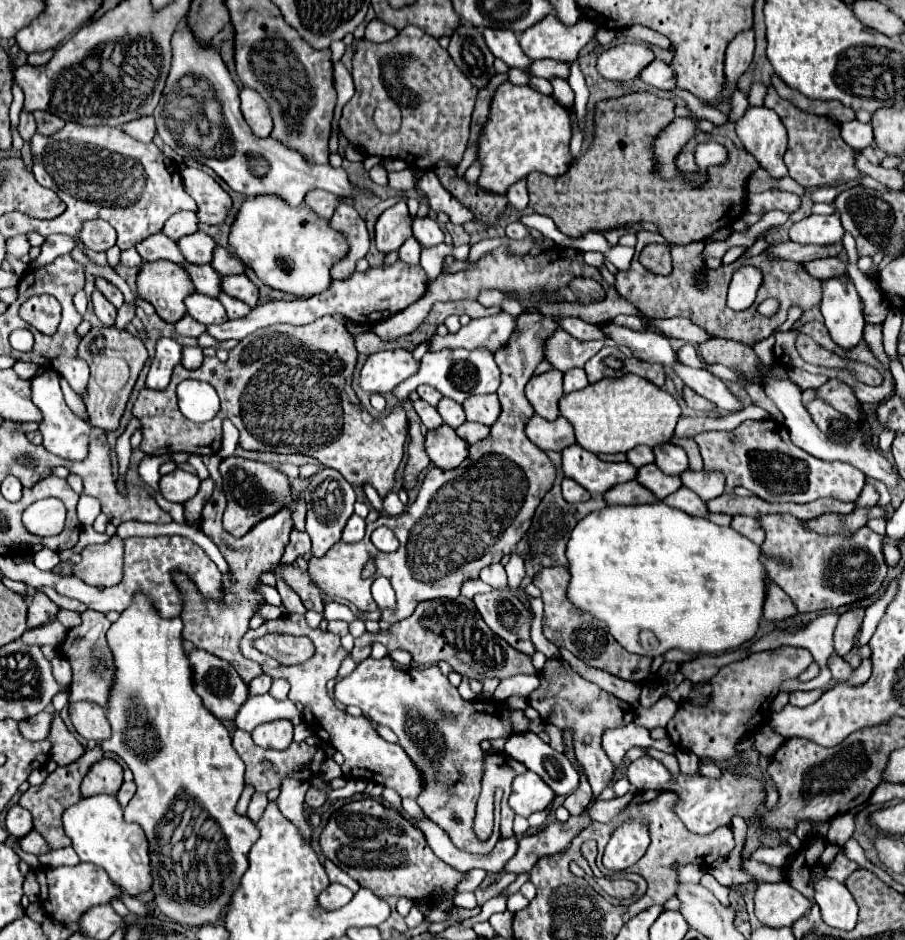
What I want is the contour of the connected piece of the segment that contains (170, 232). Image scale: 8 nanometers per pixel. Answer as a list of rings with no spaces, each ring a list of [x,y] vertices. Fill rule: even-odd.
[[[181,211],[181,213],[177,213],[177,215],[173,215],[173,217],[167,219],[167,223],[165,223],[165,227],[163,227],[163,233],[165,233],[167,237],[179,241],[181,237],[195,233],[195,231],[199,229],[197,223],[199,223],[199,221],[197,221],[197,215],[195,215],[195,213],[191,213],[191,211]]]

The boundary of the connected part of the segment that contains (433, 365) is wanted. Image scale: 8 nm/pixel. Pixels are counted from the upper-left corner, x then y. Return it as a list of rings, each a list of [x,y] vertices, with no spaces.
[[[485,347],[479,349],[441,349],[441,351],[429,351],[425,353],[425,357],[421,359],[421,371],[417,371],[417,375],[409,377],[409,381],[401,383],[401,387],[397,387],[393,393],[397,395],[399,401],[407,401],[409,393],[417,389],[417,385],[427,383],[431,387],[435,387],[441,395],[463,403],[467,397],[471,395],[487,395],[487,393],[495,393],[499,389],[501,383],[501,371],[493,359],[493,353]]]

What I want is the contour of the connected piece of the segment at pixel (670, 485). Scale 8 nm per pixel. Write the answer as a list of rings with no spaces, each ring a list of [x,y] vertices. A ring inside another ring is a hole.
[[[653,463],[639,469],[637,481],[639,481],[643,487],[647,487],[659,501],[663,501],[667,495],[675,493],[675,491],[683,485],[679,477],[675,477],[675,475],[665,475],[665,473],[663,473],[659,467],[655,467]]]

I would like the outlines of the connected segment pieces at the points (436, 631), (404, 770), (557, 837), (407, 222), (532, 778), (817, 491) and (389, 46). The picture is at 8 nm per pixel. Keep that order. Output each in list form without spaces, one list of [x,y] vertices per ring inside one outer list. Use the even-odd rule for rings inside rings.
[[[463,595],[457,599],[433,599],[433,601],[423,601],[417,605],[415,613],[395,625],[389,627],[389,631],[379,631],[379,633],[365,633],[355,639],[355,649],[351,657],[355,663],[361,663],[371,655],[373,643],[383,643],[389,647],[389,652],[401,649],[413,653],[413,661],[421,665],[437,665],[439,661],[449,663],[453,671],[457,671],[463,677],[469,679],[505,679],[513,677],[519,673],[533,675],[537,673],[531,665],[531,657],[513,649],[505,639],[497,637],[481,619],[475,603]]]
[[[285,615],[281,619],[267,621],[259,629],[249,629],[240,642],[240,651],[246,658],[257,661],[267,675],[285,677],[291,683],[289,699],[299,701],[303,705],[303,721],[315,731],[315,735],[321,741],[329,743],[331,747],[335,747],[345,757],[345,763],[341,765],[341,771],[343,771],[341,777],[343,779],[365,777],[369,781],[375,781],[375,783],[381,783],[385,787],[395,789],[401,797],[417,797],[421,793],[421,773],[417,771],[417,767],[413,767],[413,763],[409,763],[409,757],[405,755],[405,751],[399,745],[383,741],[367,717],[345,715],[343,711],[339,711],[335,707],[333,699],[329,697],[325,685],[327,685],[327,681],[337,677],[339,665],[347,657],[347,651],[341,647],[341,641],[337,635],[333,635],[329,631],[321,631],[321,629],[311,629],[305,621],[305,615]],[[267,633],[305,635],[315,643],[317,653],[313,655],[313,659],[309,659],[301,665],[289,665],[289,667],[281,665],[273,657],[259,653],[253,647],[253,641],[267,635]]]
[[[585,811],[579,817],[569,817],[567,823],[557,823],[553,821],[549,827],[545,827],[543,831],[523,837],[519,841],[519,849],[517,853],[505,863],[503,873],[523,873],[523,871],[531,871],[531,867],[547,855],[555,855],[557,851],[563,851],[569,841],[579,835],[579,831],[583,827],[587,827],[591,823],[589,813]]]
[[[399,201],[397,205],[389,207],[375,225],[375,245],[383,253],[397,251],[411,233],[411,215],[407,211],[407,203]]]
[[[533,771],[517,775],[513,781],[513,793],[509,797],[509,805],[521,817],[529,817],[531,813],[547,809],[555,799],[551,787],[541,781],[541,777]]]
[[[771,419],[743,421],[733,431],[703,431],[695,437],[695,441],[701,447],[705,469],[725,473],[727,491],[741,485],[771,503],[811,503],[819,497],[857,501],[865,484],[865,474],[847,463],[821,461],[793,445],[787,427]]]
[[[411,25],[401,29],[387,43],[369,43],[361,39],[357,41],[351,75],[355,95],[343,107],[339,119],[341,133],[349,143],[357,143],[367,155],[403,159],[411,167],[421,169],[433,169],[441,159],[453,165],[463,159],[477,89],[461,75],[437,39]],[[385,99],[393,99],[403,113],[399,131],[389,135],[381,133],[373,123],[375,107]]]

